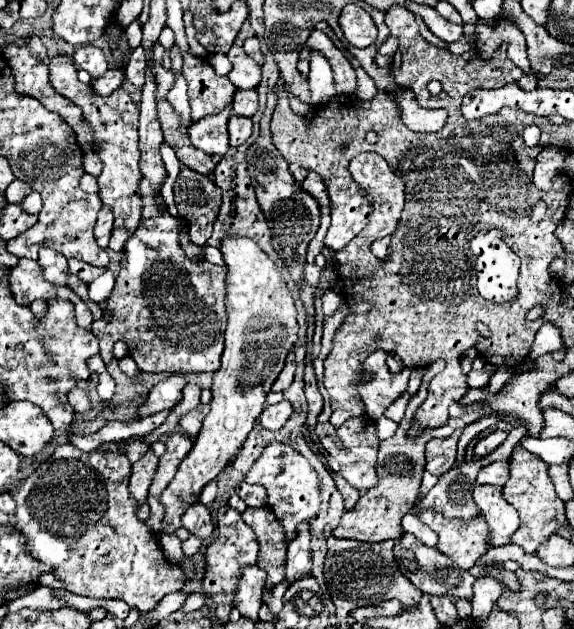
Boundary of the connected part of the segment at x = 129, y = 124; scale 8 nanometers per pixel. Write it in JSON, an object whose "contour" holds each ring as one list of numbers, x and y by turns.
{"contour":[[56,56,50,60,50,82,54,90,74,102,76,106,82,108,84,122,90,126,94,132,94,150,102,162,102,172,96,178,98,180,98,196,106,206,112,208,114,214,114,230,110,236,110,250,120,252,124,248,124,242,136,232,140,224,140,212,142,212,142,198,138,192,138,160,140,160,140,150,138,150,138,106,134,98,118,88,110,96,100,96,92,90,90,84,82,84,76,78,76,66,72,64,72,58,66,56]]}

